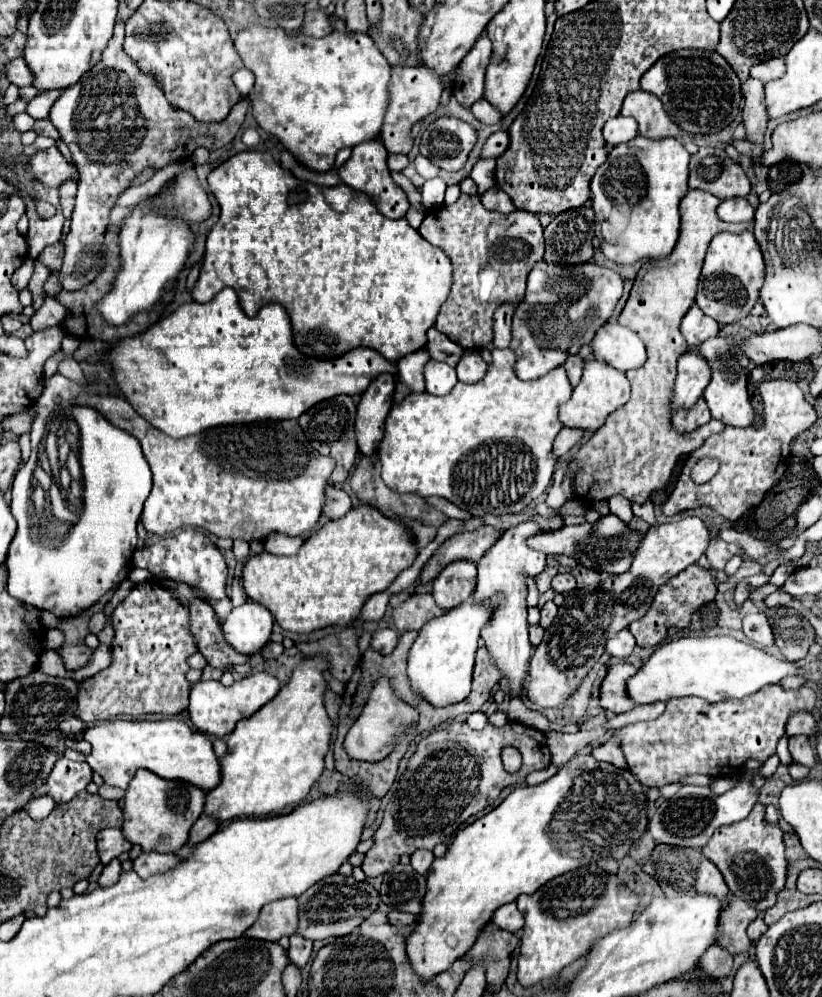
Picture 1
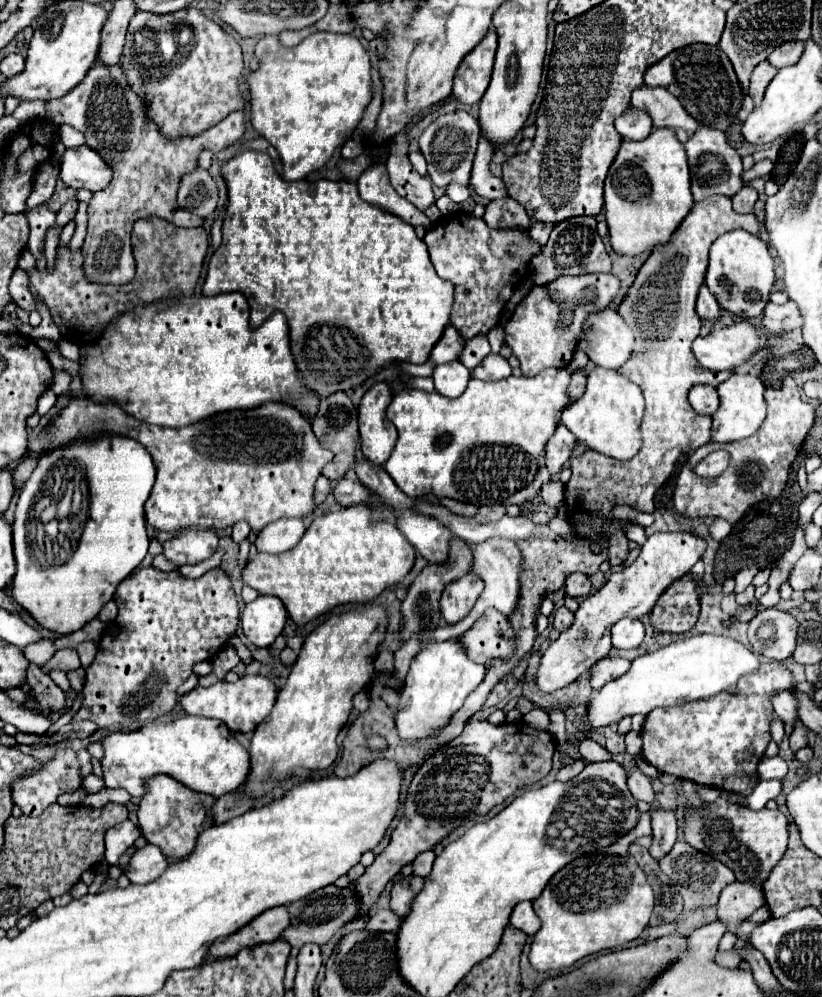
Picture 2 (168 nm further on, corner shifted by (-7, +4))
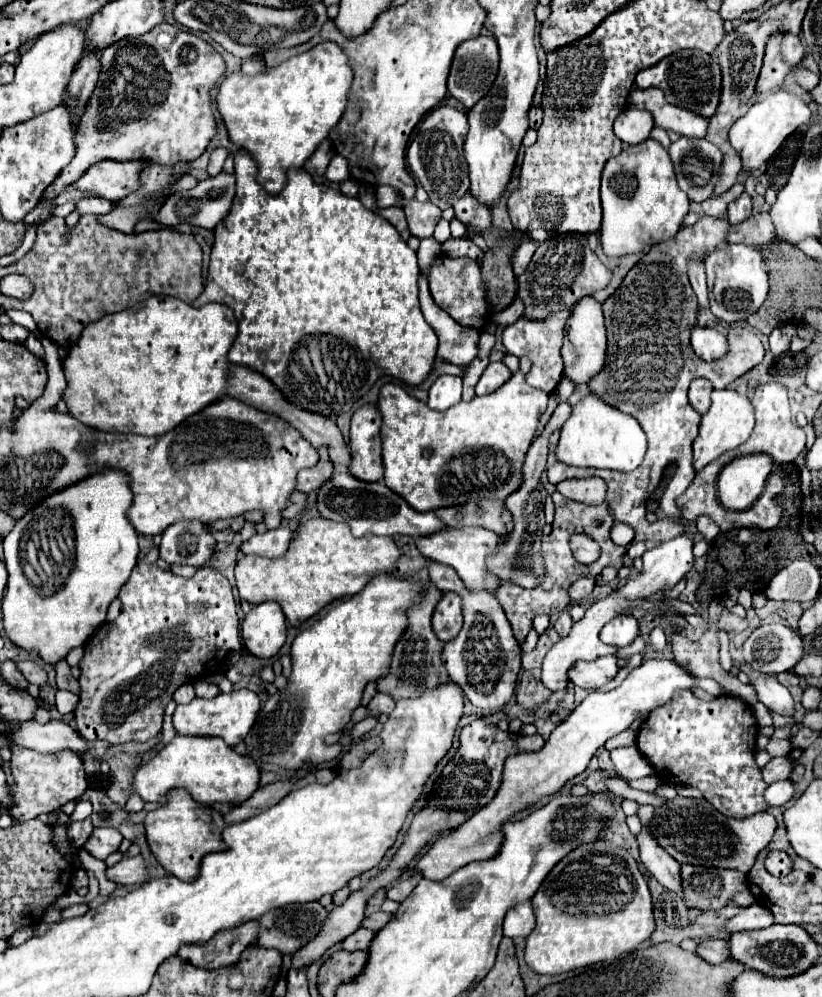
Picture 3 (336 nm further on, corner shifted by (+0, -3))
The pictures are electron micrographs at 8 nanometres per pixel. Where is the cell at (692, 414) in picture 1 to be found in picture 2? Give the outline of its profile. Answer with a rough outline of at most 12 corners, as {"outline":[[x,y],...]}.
{"outline":[[694,386],[688,402],[698,414],[718,410],[714,386]]}

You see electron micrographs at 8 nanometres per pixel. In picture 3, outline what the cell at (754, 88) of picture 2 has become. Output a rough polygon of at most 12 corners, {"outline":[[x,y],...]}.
{"outline":[[783,31],[769,37],[757,95],[783,83],[791,65],[781,57]]}

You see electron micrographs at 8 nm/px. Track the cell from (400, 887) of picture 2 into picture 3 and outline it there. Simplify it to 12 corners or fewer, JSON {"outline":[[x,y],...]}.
{"outline":[[373,913],[361,927],[379,931],[391,919],[389,913]]}

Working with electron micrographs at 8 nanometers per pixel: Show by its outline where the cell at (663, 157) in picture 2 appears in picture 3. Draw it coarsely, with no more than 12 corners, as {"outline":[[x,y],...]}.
{"outline":[[625,145],[601,175],[607,257],[675,237],[689,211],[669,153]]}

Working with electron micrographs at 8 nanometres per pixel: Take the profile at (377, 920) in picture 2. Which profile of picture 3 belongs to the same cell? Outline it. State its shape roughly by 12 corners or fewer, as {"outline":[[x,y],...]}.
{"outline":[[361,927],[341,941],[345,951],[369,949],[373,931]]}

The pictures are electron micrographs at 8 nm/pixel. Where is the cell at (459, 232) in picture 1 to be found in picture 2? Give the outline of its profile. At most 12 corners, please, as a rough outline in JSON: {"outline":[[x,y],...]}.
{"outline":[[464,212],[424,242],[450,324],[484,336],[542,246]]}

